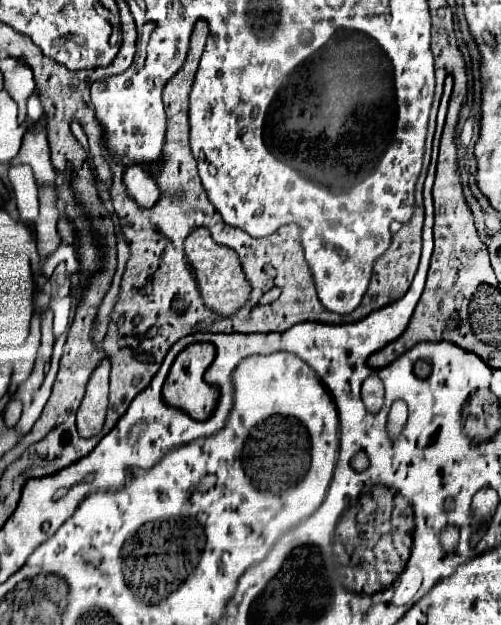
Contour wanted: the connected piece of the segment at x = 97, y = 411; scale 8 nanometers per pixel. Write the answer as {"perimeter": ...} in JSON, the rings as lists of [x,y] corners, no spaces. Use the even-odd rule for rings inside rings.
{"perimeter":[[[103,359],[93,371],[85,399],[77,411],[77,431],[81,437],[95,437],[103,429],[109,399],[109,361]]]}

